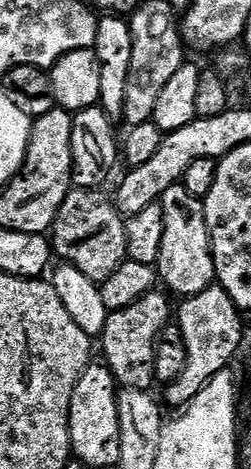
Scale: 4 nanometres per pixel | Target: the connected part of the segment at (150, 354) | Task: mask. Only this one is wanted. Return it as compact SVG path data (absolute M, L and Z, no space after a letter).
M155 289L144 297L140 297L136 305L128 305L128 309L112 311L106 318L106 324L100 336L103 355L101 358L108 370L114 374L114 382L122 387L150 391L155 386L154 348L172 319L172 303L170 307L165 297L167 298L161 290Z

